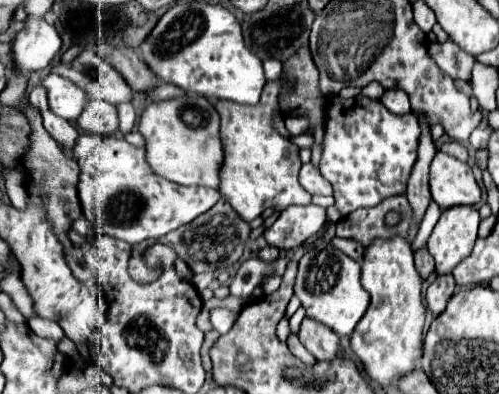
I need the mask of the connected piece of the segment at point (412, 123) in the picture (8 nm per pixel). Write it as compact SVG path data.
M335 95L329 97L325 105L325 135L319 169L333 185L335 205L341 215L349 215L361 207L373 207L389 195L405 193L419 145L419 123L415 115L393 115L379 99L369 97L343 99Z

